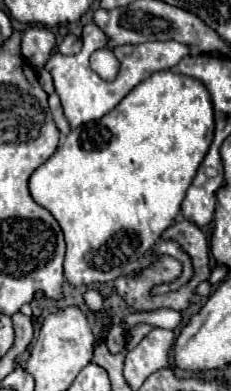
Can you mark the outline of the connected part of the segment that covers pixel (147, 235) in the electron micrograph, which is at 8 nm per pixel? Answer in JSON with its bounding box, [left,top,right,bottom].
[29,70,215,286]

